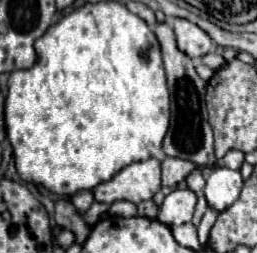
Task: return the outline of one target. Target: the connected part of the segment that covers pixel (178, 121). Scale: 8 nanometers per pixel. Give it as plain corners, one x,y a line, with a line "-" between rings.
159,22
155,26
155,36
161,46
167,84
169,84
169,92
171,92
171,126
163,140
163,152
167,156
185,158
197,166
209,168
217,162
217,158
215,158
215,150
213,150
213,132
211,132
211,126
207,120
207,108
205,108
207,82
201,80
199,74
195,72
193,60
177,48
175,34
167,22

